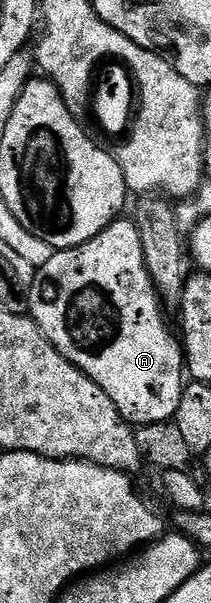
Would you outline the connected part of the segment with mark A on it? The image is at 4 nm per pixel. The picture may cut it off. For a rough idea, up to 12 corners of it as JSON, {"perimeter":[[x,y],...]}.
{"perimeter":[[133,219],[55,251],[29,315],[131,425],[173,421],[184,349]]}

